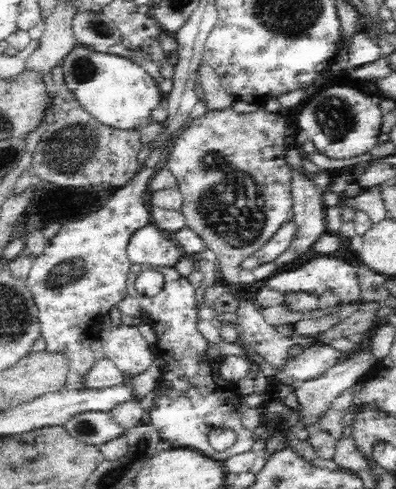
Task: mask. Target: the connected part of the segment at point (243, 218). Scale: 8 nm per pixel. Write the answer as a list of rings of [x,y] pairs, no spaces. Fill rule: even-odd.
[[[262,106],[250,113],[237,113],[231,108],[207,111],[194,118],[173,139],[170,158],[166,162],[183,196],[180,211],[186,226],[204,241],[208,250],[216,254],[216,270],[220,279],[225,281],[228,289],[233,287],[232,294],[242,300],[237,314],[244,338],[252,346],[252,353],[258,355],[269,368],[282,365],[290,347],[308,347],[316,343],[316,338],[296,332],[292,337],[280,335],[276,327],[266,323],[252,300],[238,292],[241,264],[270,242],[288,223],[288,213],[294,209],[284,129],[284,117],[280,117],[278,112],[267,112]]]

